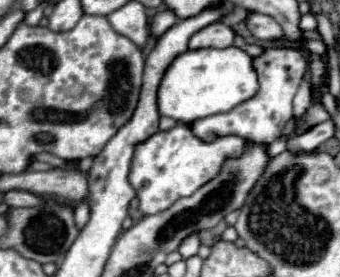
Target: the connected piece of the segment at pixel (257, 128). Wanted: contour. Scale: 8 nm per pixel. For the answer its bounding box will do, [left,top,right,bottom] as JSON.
[236,49,308,143]

